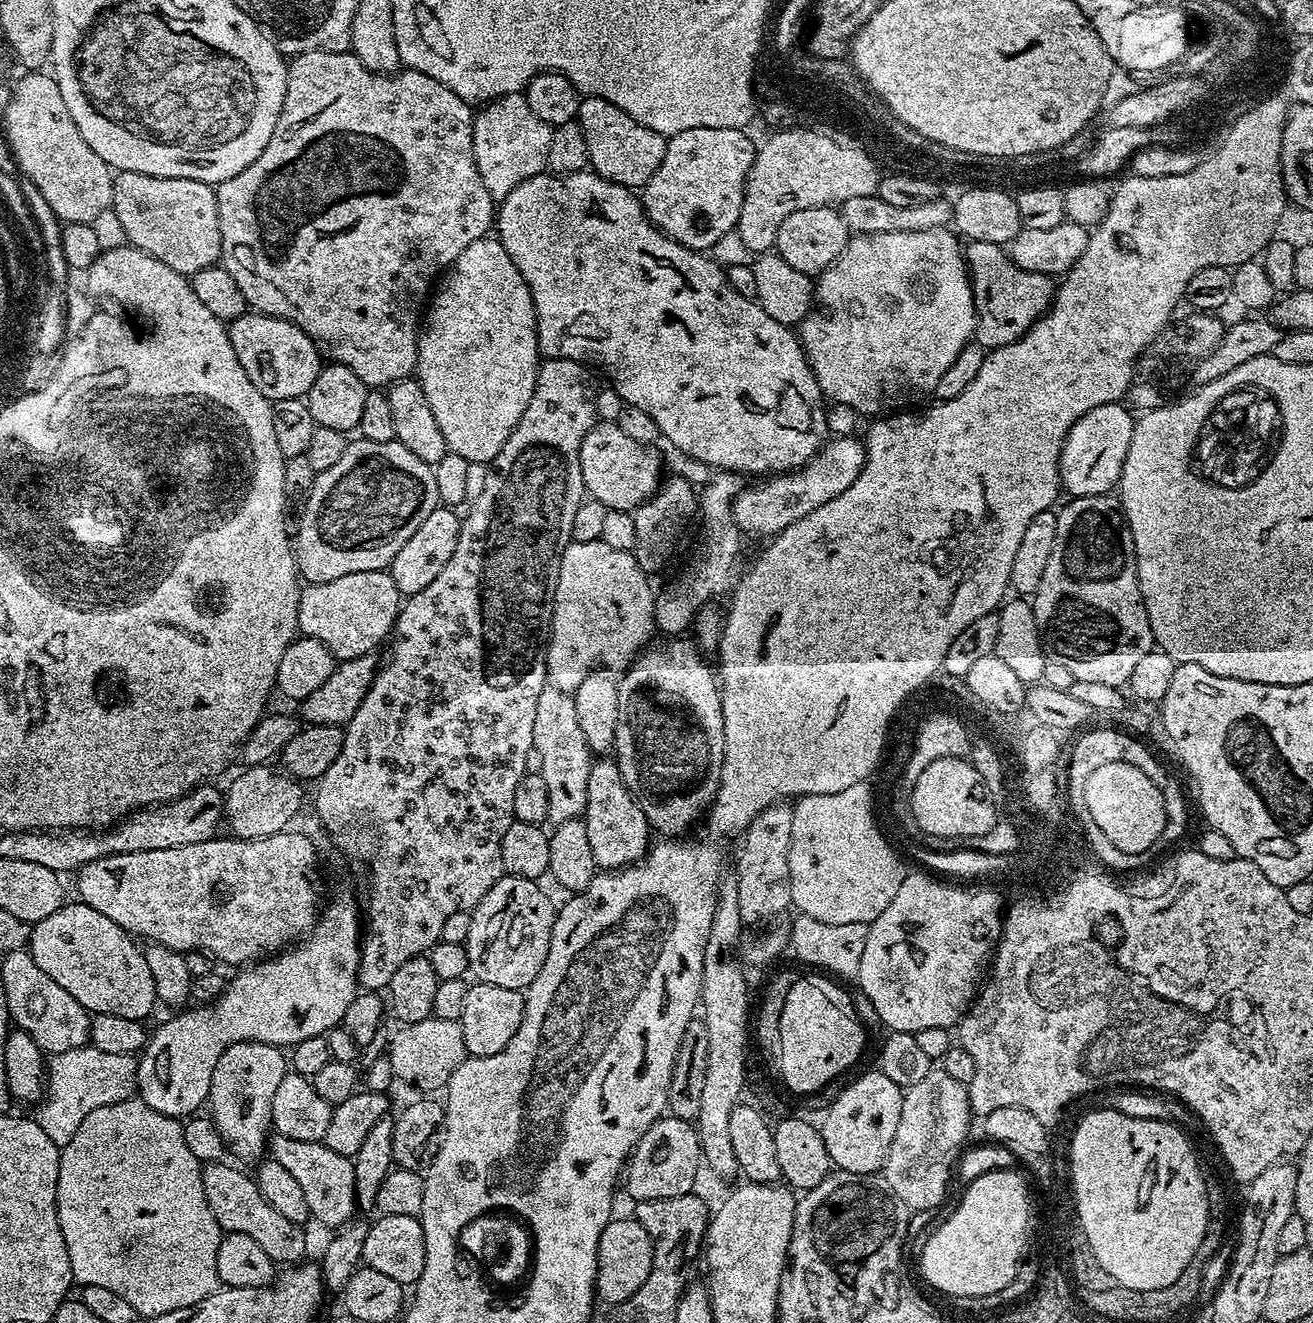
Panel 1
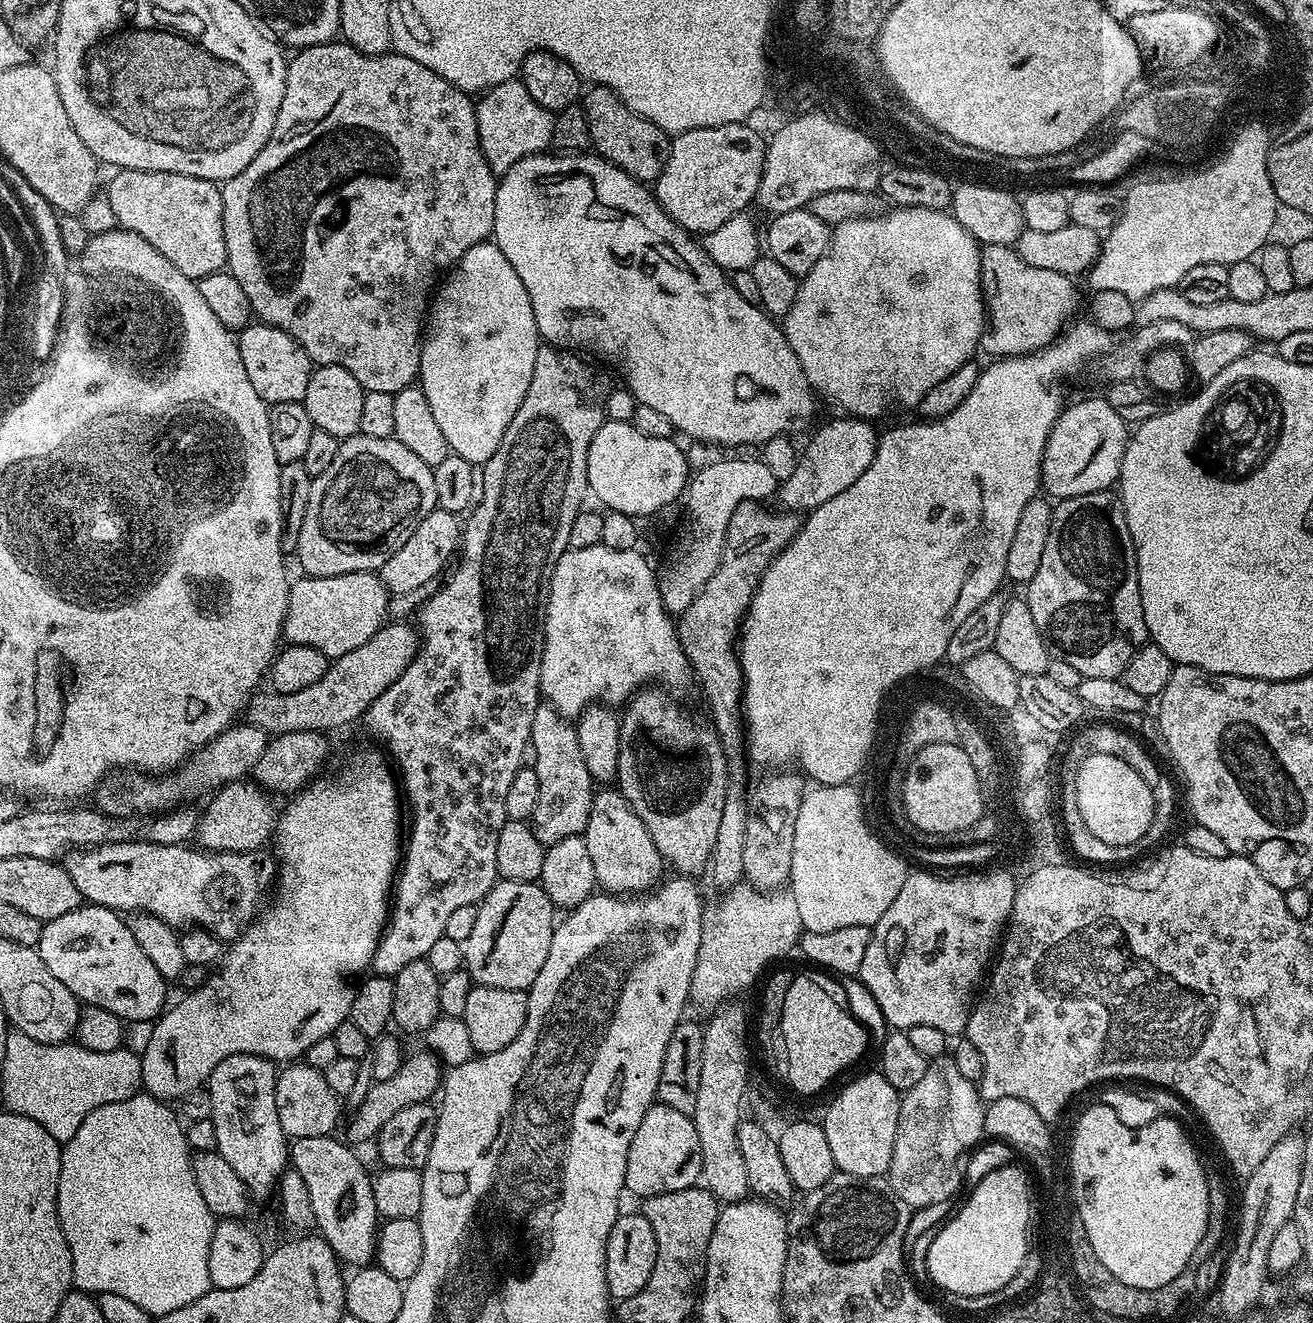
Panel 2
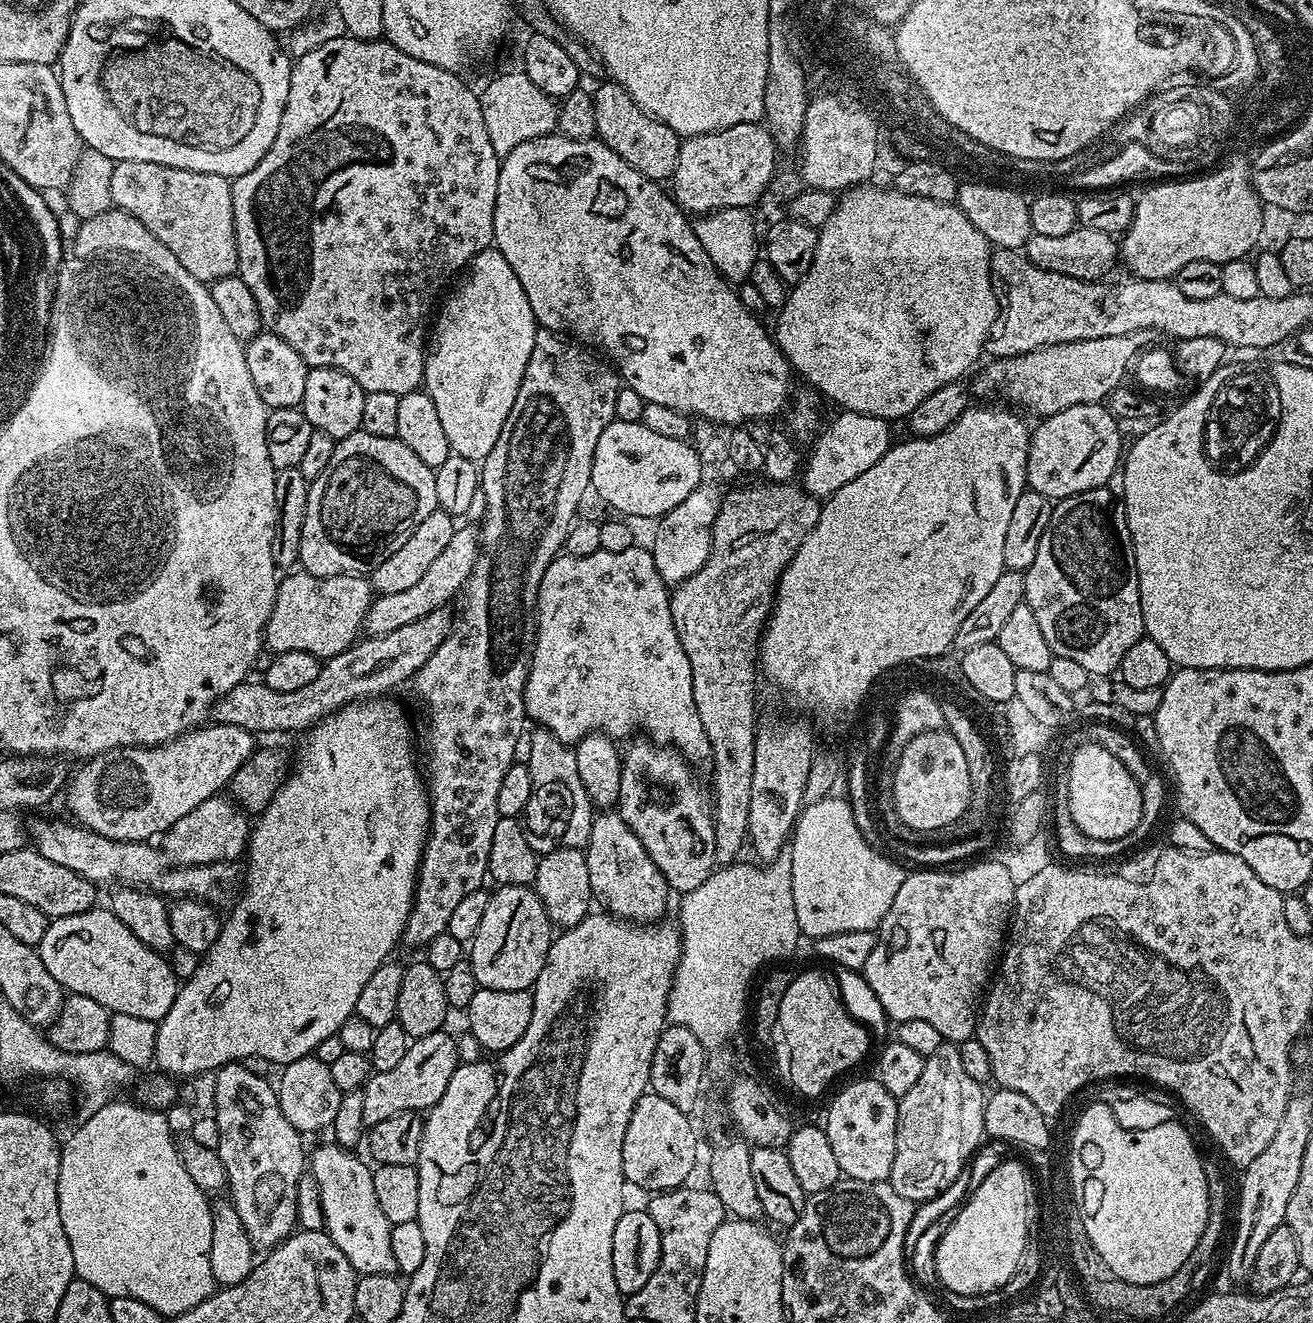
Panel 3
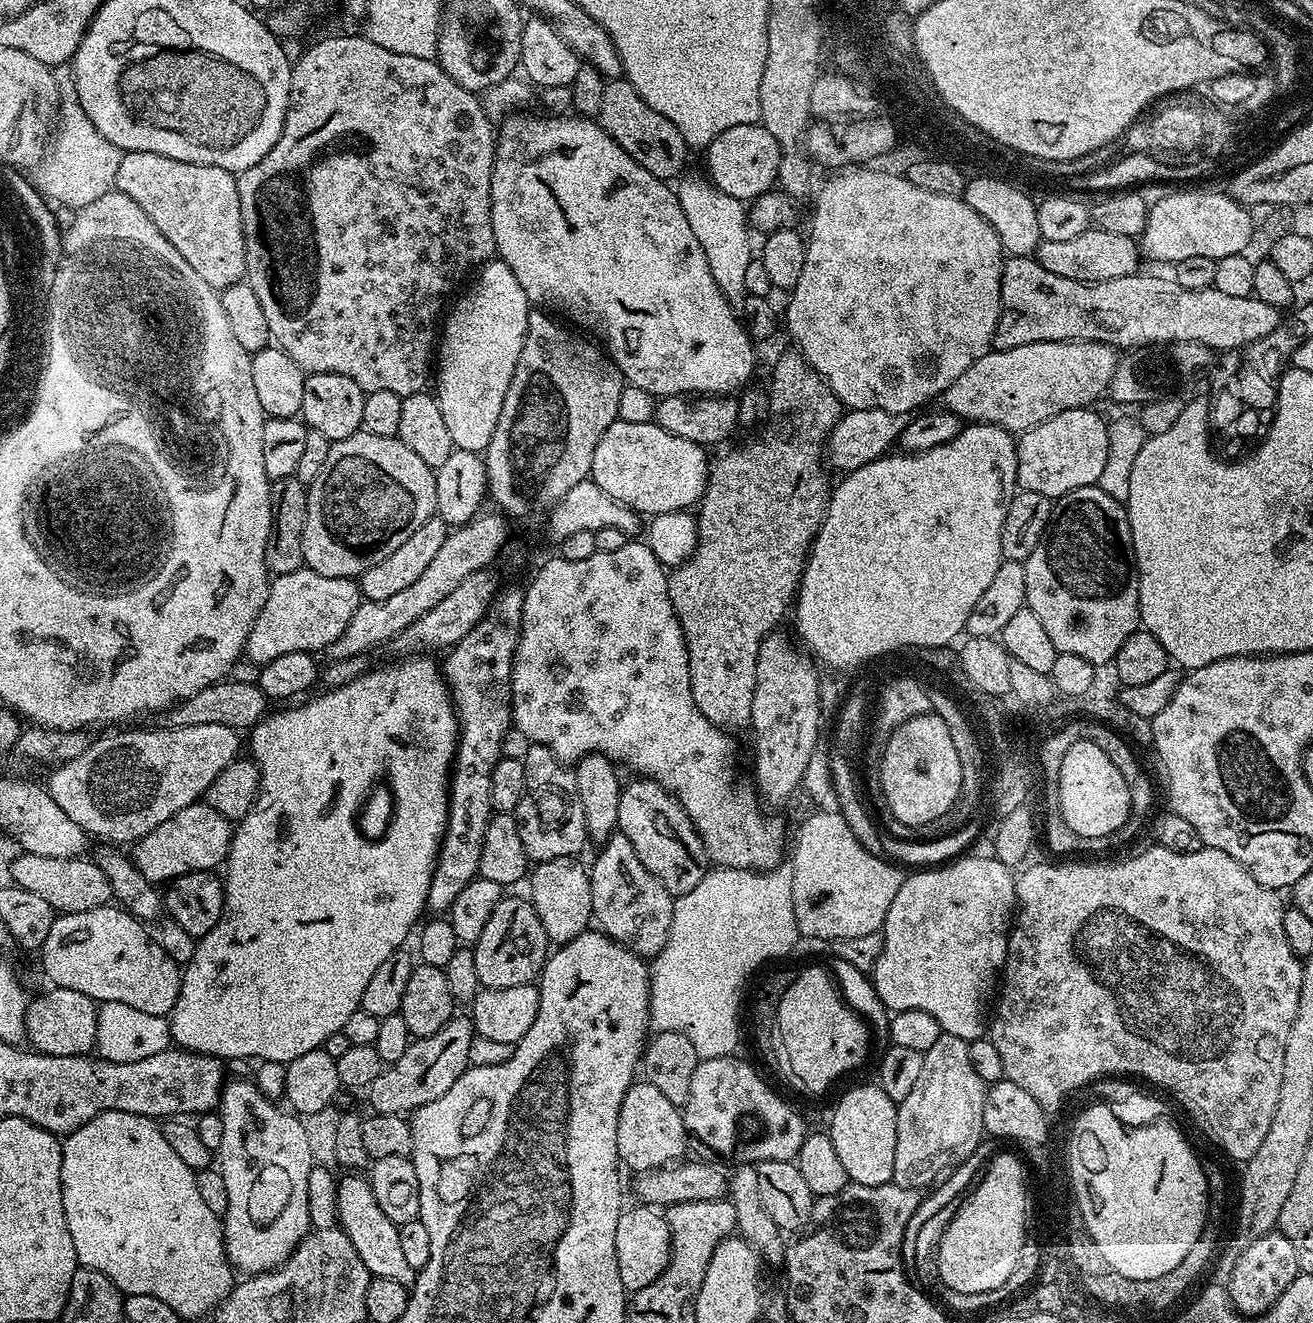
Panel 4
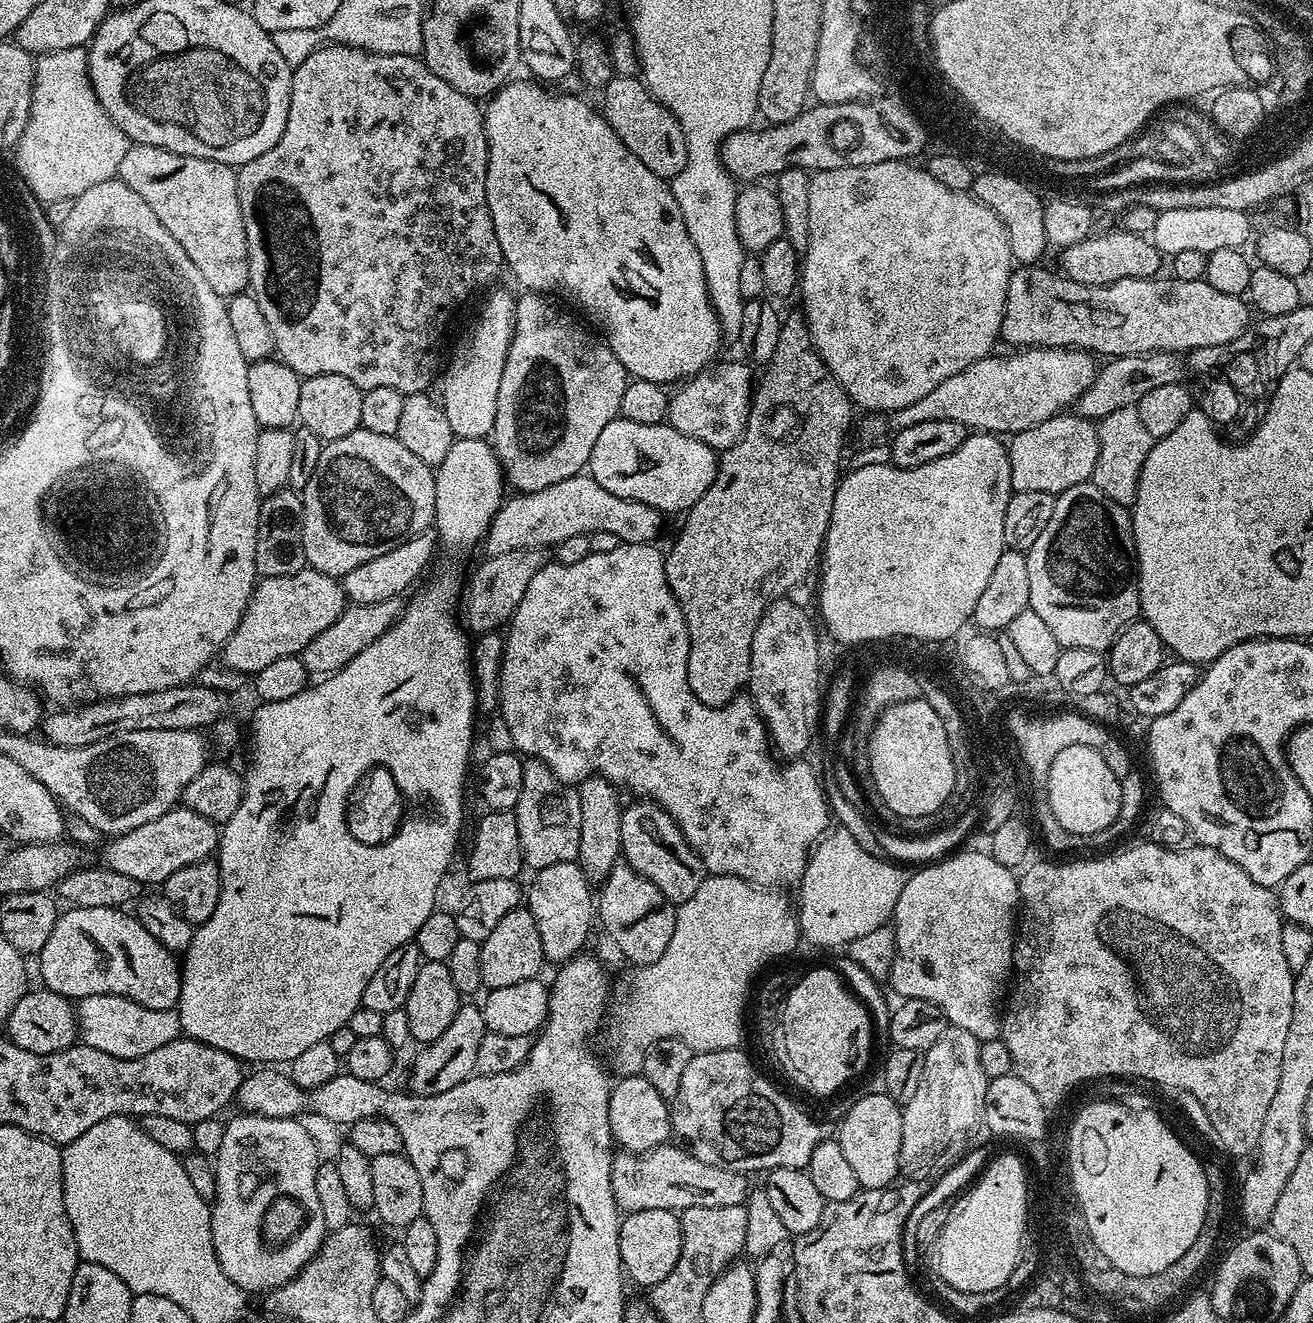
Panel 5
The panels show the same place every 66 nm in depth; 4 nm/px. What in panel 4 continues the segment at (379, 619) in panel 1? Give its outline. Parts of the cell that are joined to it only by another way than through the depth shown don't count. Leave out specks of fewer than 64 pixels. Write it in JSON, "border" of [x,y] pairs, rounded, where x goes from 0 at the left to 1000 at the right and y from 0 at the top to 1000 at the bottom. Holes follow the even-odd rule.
{"border":[[[234,428],[209,436],[189,480],[188,498],[200,503],[214,494],[248,491],[264,476],[275,455],[274,442],[268,437],[248,437]]]}

